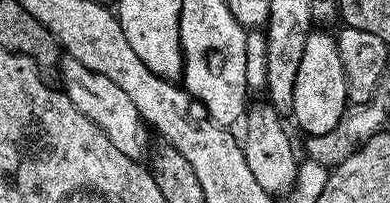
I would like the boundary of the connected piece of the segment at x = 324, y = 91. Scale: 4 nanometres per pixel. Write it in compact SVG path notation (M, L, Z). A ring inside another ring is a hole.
M312 33L307 37L303 57L299 62L298 75L292 84L293 119L305 130L306 136L331 133L338 126L349 103L347 77L343 61L339 57L336 38Z

